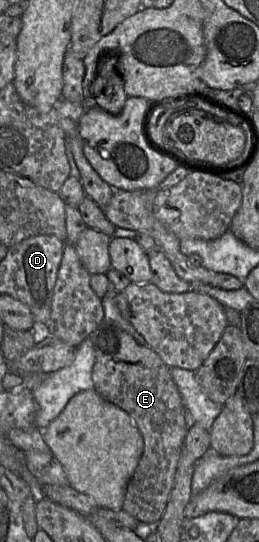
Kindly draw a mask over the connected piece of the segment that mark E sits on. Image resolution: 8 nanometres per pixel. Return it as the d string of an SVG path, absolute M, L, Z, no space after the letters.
M106 319L101 321L90 335L90 339L95 356L95 364L92 369L93 388L104 399L130 415L144 442L143 453L128 482L121 509L137 519L139 523L155 525L160 520L166 507L185 436L190 425L196 422L191 421L188 415L180 392L171 377L170 367L149 346L139 344L129 333Z

